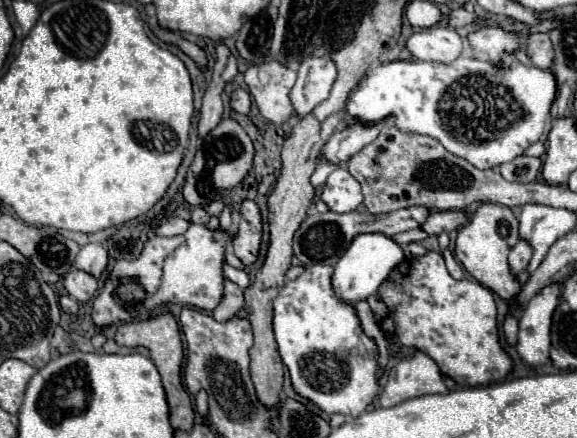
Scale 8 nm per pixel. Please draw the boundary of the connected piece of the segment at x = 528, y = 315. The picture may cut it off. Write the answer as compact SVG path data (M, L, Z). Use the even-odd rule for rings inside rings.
M554 283L552 287L544 287L544 291L536 293L522 311L516 351L530 367L538 367L548 361L550 325L556 303L560 303L560 285Z

